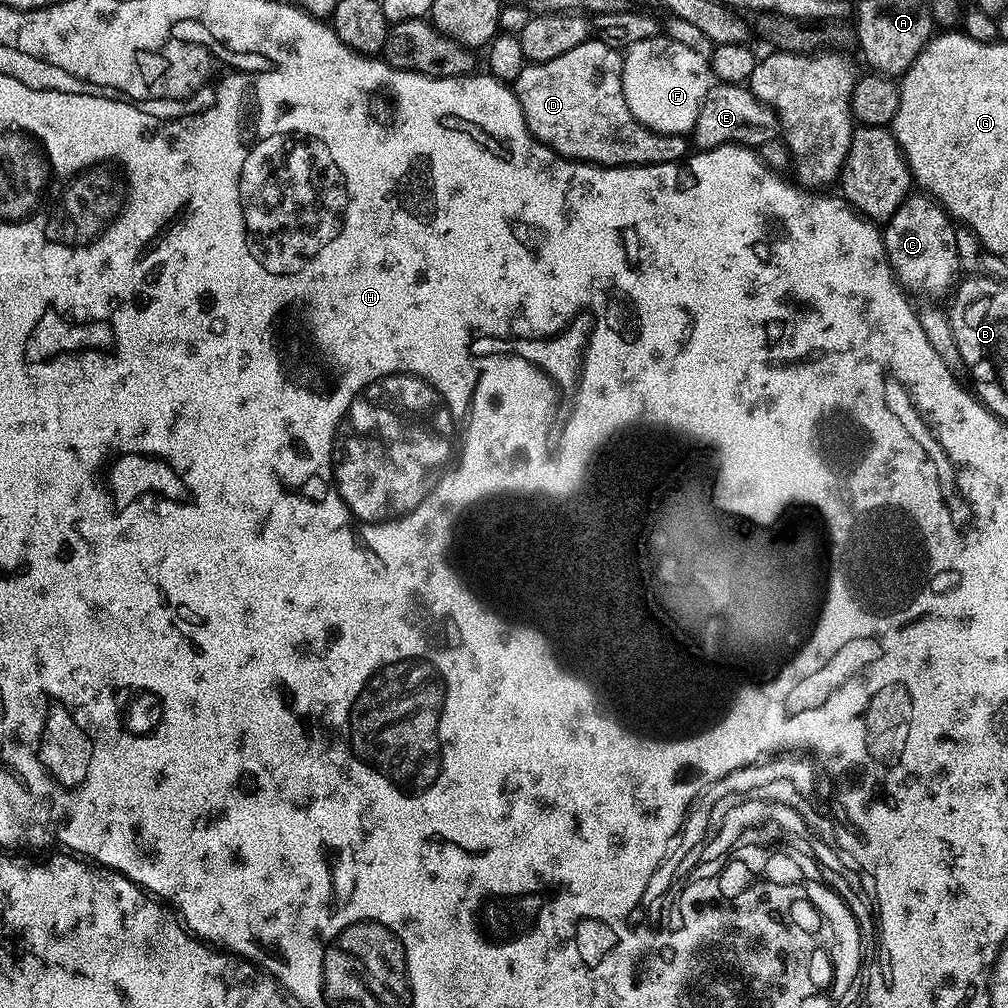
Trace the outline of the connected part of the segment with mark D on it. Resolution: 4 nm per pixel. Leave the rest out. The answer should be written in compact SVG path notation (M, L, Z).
M595 38L582 41L578 46L574 46L574 50L558 54L558 58L550 58L550 62L525 63L515 80L514 91L532 137L567 160L579 160L585 164L599 164L609 168L622 168L633 164L674 164L685 159L689 155L690 144L683 135L656 133L635 120L626 104L626 98L623 97L620 77L622 70L623 55Z

